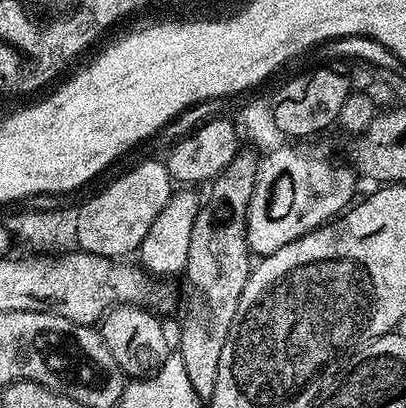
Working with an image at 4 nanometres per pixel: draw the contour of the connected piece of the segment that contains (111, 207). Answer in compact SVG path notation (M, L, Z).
M147 160L137 165L132 172L117 177L104 192L78 205L76 245L94 256L127 258L130 252L138 253L149 228L172 195L171 175L160 161L158 164L155 160Z

